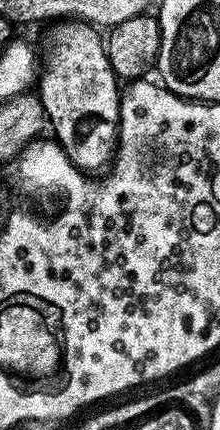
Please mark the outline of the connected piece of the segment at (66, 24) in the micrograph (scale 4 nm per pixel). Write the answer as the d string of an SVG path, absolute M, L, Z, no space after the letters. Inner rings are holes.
M56 20L47 27L42 50L42 73L38 78L38 95L44 106L45 116L51 129L56 129L55 141L66 152L66 156L79 170L85 172L103 171L111 163L118 145L120 125L121 91L116 91L118 79L108 59L106 38L97 27L79 20Z

